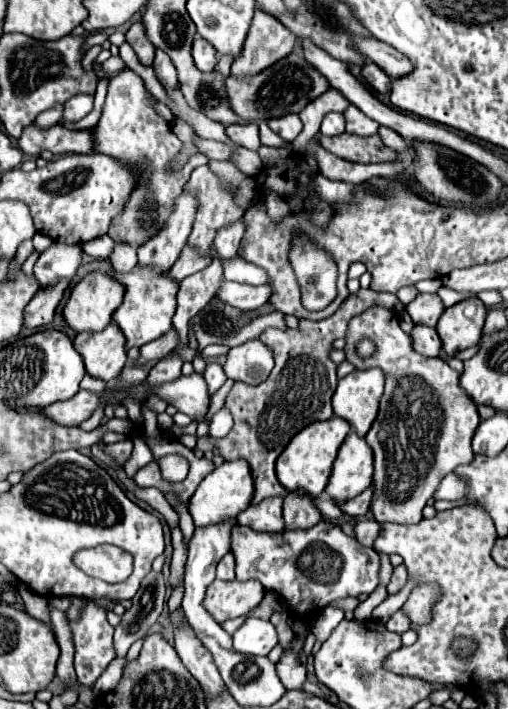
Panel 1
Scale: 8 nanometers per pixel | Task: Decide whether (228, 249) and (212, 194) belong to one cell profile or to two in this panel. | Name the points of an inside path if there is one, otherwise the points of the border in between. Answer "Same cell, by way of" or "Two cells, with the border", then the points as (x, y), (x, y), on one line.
Two cells, with the border (213, 244), (218, 229), (221, 229), (222, 227), (225, 227), (229, 224), (233, 224), (234, 221), (237, 221), (238, 219), (244, 217)

